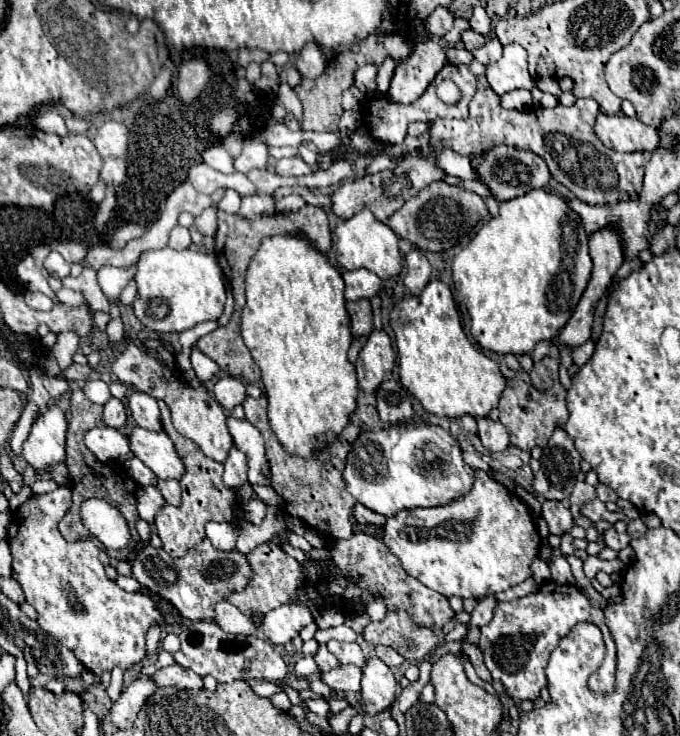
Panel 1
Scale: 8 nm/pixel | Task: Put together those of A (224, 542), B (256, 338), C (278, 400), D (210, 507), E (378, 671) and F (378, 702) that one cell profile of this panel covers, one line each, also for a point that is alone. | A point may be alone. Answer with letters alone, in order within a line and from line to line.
A
B C
D
E F

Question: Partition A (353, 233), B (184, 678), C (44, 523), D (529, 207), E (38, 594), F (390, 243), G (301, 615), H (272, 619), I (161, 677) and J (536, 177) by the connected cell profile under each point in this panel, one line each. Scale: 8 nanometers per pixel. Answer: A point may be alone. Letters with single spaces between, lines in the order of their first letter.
A F
B I
C E
D
G H
J

